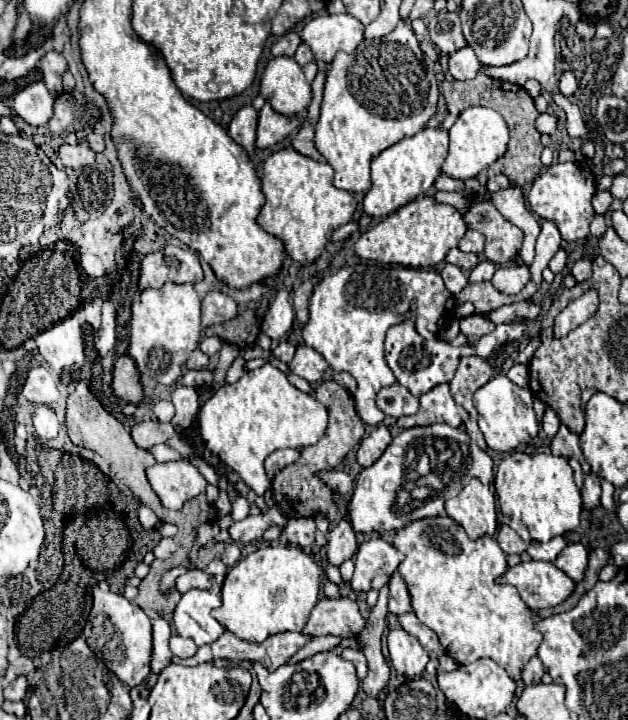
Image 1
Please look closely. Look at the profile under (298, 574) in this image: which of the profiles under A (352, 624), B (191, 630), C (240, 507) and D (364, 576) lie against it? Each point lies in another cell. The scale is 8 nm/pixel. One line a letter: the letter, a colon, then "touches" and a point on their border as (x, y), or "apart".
A: touches (308, 616)
B: touches (218, 607)
C: apart
D: apart

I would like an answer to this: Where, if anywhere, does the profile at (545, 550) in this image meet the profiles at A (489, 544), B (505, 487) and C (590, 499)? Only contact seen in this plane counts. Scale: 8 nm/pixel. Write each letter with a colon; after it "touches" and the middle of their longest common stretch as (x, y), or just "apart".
A: apart
B: touches (547, 540)
C: apart

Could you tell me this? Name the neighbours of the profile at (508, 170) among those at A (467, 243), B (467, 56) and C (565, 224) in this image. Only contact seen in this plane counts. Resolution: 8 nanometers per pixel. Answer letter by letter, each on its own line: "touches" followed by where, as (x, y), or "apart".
A: apart
B: touches (469, 79)
C: touches (534, 179)

